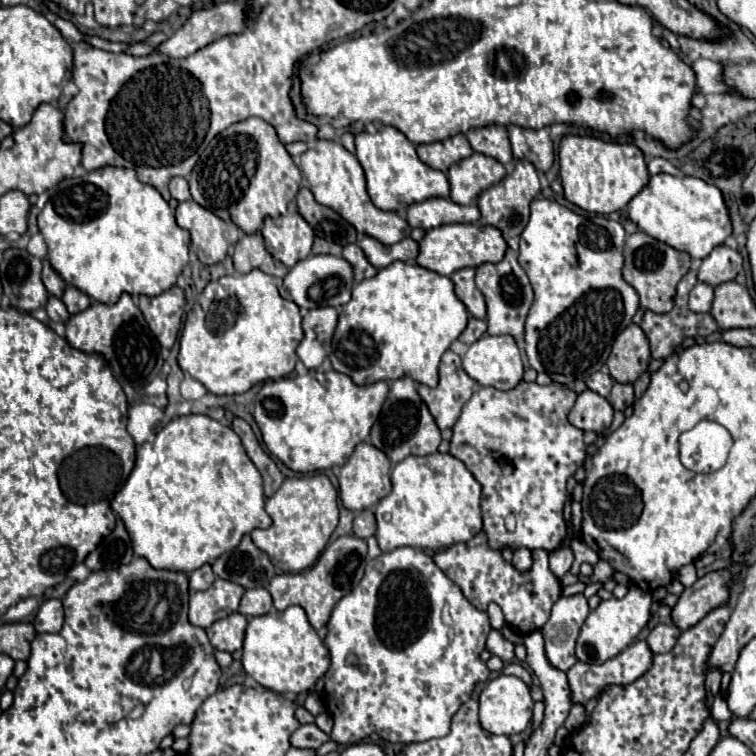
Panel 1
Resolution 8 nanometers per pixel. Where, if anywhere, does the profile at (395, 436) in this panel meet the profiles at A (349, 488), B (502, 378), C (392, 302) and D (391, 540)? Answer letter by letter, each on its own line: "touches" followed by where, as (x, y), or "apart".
A: touches (381, 451)
B: apart
C: touches (403, 377)
D: touches (415, 455)

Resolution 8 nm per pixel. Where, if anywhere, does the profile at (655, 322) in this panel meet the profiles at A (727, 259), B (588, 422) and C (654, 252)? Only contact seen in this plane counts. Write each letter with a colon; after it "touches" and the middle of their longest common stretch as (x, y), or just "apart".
A: touches (696, 273)
B: apart
C: touches (674, 296)

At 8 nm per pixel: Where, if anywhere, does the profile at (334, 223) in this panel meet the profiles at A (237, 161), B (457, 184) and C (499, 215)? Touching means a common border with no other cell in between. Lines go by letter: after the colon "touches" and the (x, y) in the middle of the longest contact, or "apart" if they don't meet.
A: touches (297, 194)
B: apart
C: apart

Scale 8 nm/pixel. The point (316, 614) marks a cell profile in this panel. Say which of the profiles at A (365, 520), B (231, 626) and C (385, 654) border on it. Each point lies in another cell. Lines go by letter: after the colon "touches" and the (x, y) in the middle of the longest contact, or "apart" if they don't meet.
A: touches (357, 536)
B: apart
C: touches (349, 592)

